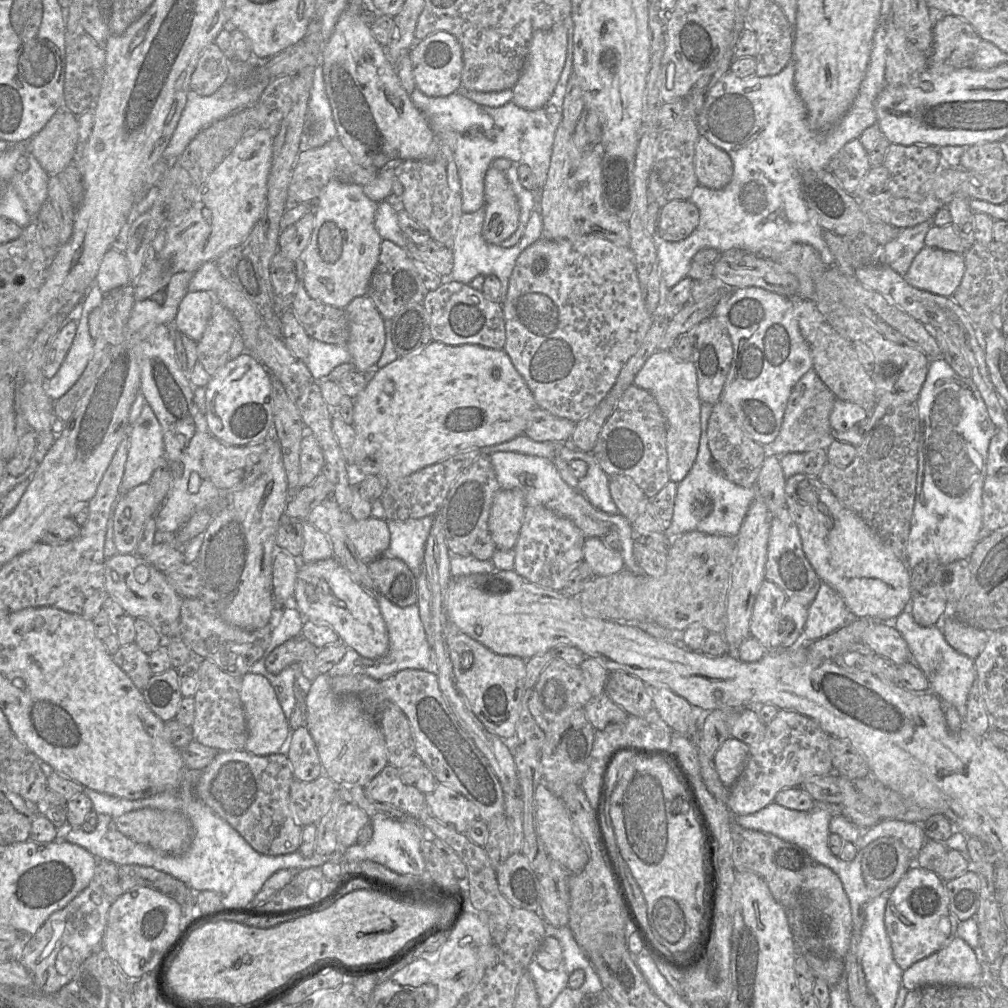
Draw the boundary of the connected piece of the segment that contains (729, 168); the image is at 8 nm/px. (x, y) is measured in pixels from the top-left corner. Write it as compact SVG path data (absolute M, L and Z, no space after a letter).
M700 135L695 146L694 171L701 186L720 190L732 180L734 168L728 153Z

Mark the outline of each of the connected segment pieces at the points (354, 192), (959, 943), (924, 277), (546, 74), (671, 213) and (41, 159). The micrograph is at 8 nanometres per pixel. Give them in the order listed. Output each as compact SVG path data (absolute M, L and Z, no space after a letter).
M331 180L321 189L313 203L313 231L302 253L304 286L312 299L345 309L355 297L367 294L382 241L374 225L377 205L358 184Z
M956 936L946 946L914 963L902 973L902 987L908 991L927 986L980 986L981 966L977 952L963 939Z
M925 246L913 259L904 278L915 288L952 297L964 271L964 254Z
M563 22L549 30L537 30L529 43L529 52L523 71L512 88L512 102L518 107L535 111L550 99L565 64L567 55L567 28Z
M689 200L663 202L657 221L655 239L669 242L684 240L699 224L698 208Z
M63 108L27 142L26 153L33 155L47 174L58 175L70 163L78 142L77 116Z

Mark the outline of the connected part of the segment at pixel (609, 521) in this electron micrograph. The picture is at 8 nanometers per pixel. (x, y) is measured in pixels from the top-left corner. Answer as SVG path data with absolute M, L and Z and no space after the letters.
M496 452L490 455L490 459L501 489L522 490L526 506L543 506L570 519L581 530L585 538L603 538L609 531L619 532L621 536L619 551L624 567L634 574L643 573L633 555L635 533L632 530L631 522L619 512L611 515L595 508L584 495L563 481L553 460L517 452Z

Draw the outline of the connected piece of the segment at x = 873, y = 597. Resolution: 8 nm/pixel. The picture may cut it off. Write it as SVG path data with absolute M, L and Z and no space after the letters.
M801 472L787 478L785 498L808 561L821 581L842 597L854 617L891 623L909 606L912 598L910 569L878 533L842 505L818 477Z

